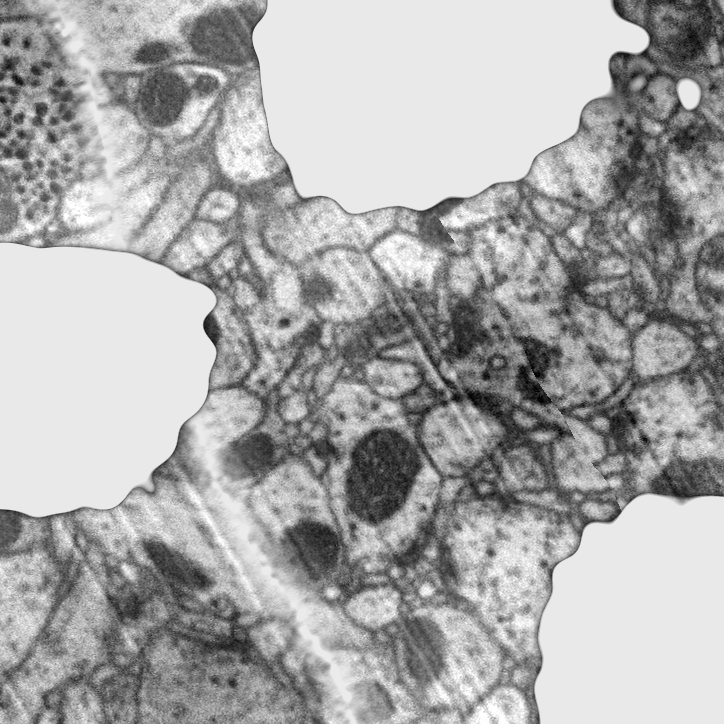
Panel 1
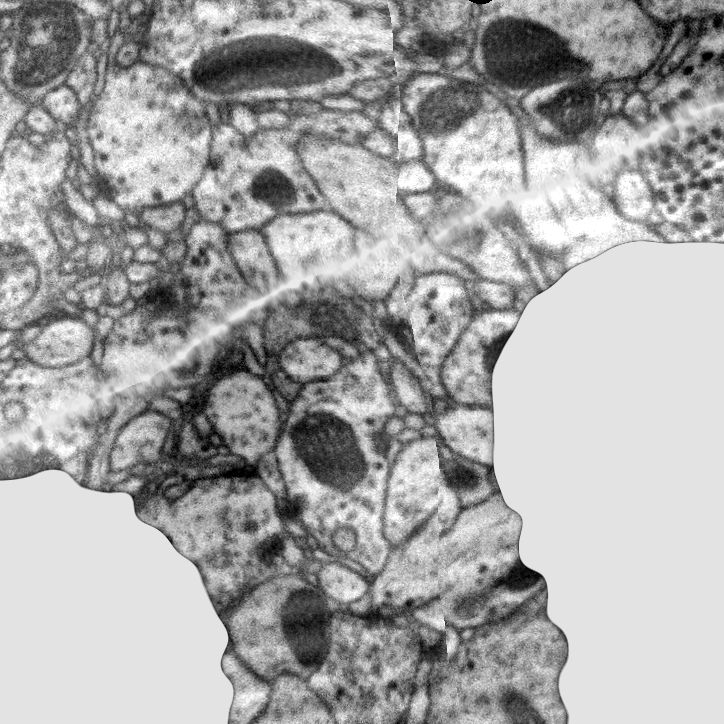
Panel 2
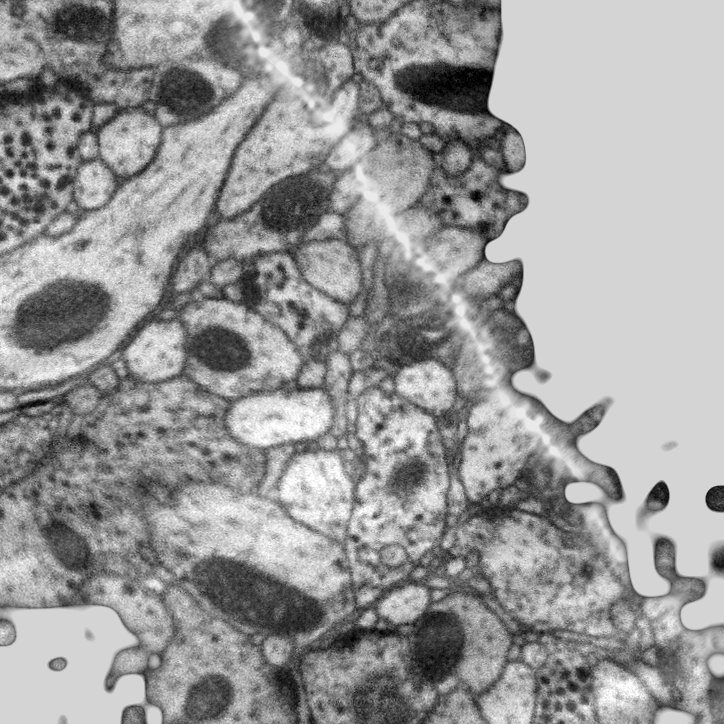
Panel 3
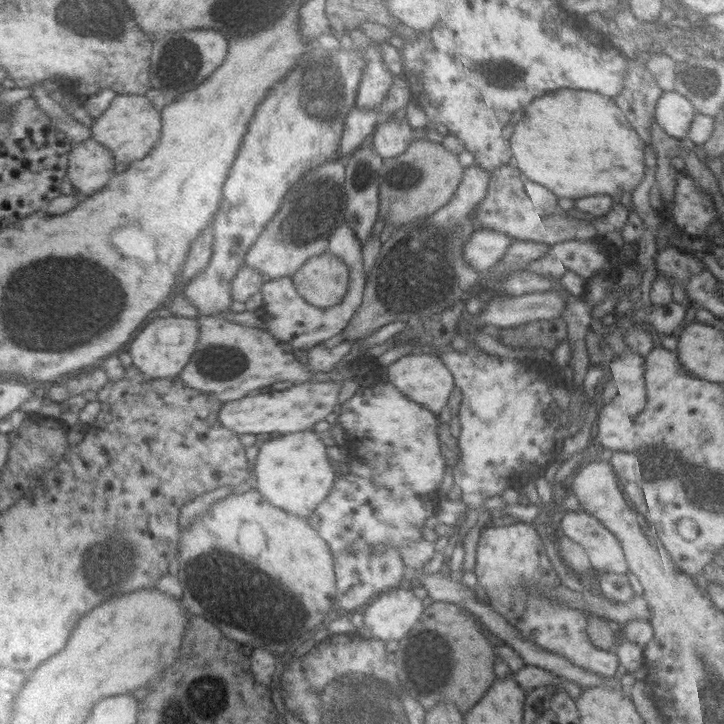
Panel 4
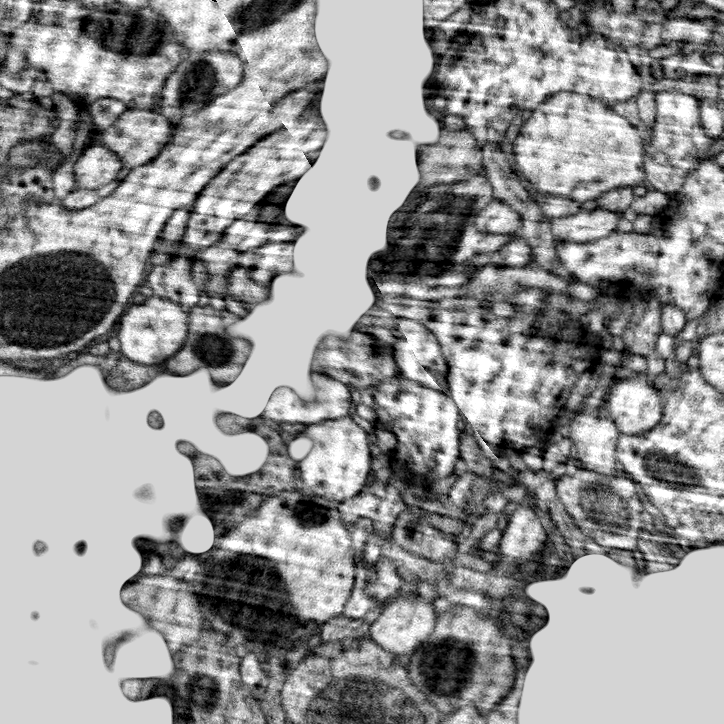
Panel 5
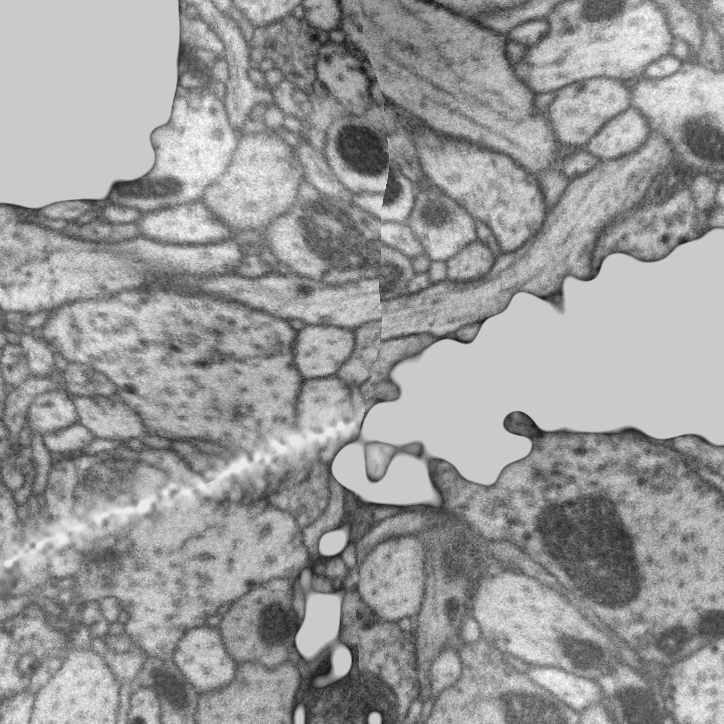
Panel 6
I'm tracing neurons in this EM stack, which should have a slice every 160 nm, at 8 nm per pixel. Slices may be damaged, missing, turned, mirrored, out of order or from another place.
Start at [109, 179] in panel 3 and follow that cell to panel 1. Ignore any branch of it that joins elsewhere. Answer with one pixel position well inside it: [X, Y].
[87, 205]

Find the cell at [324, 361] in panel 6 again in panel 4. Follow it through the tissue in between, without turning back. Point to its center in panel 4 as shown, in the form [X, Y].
[422, 378]

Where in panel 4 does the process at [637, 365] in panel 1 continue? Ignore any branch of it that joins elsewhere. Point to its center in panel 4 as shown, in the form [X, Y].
[705, 353]

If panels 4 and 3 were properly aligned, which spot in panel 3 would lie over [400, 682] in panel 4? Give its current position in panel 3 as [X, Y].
[417, 664]

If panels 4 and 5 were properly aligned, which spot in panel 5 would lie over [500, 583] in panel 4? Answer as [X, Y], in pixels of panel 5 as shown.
[516, 584]

